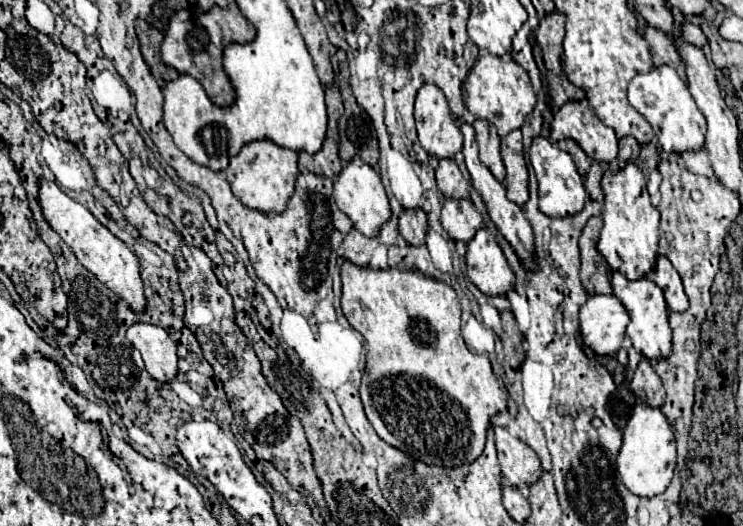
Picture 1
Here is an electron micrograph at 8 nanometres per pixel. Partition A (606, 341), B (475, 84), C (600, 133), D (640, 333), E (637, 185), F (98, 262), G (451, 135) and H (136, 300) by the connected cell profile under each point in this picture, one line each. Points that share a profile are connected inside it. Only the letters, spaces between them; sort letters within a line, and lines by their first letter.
A
B
C
D
E
F H
G

